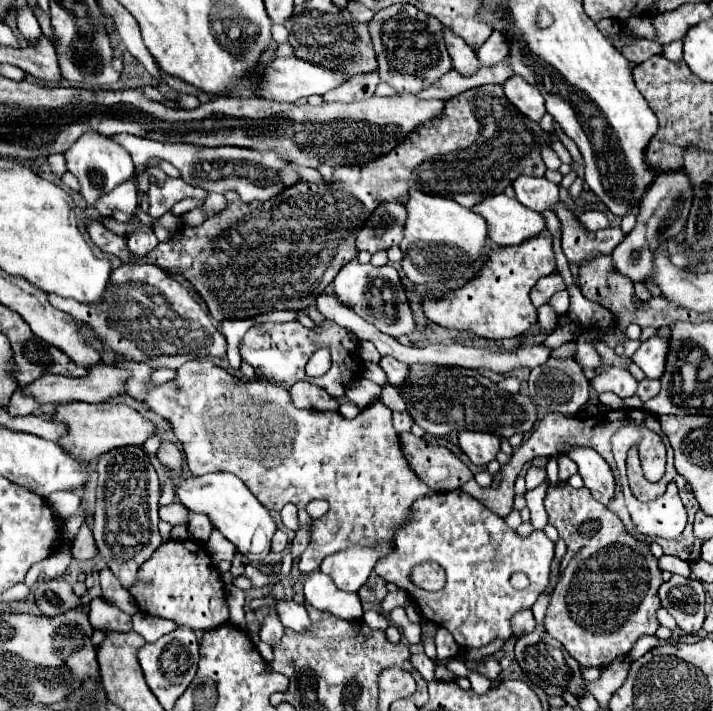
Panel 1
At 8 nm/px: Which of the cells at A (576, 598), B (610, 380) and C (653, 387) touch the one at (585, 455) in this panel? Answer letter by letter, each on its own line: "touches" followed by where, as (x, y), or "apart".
A: touches (593, 497)
B: apart
C: apart

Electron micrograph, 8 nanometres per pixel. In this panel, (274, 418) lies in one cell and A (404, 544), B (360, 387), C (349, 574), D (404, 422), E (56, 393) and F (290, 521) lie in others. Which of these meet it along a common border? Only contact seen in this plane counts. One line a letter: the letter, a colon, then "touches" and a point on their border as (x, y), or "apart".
A: touches (410, 513)
B: touches (368, 404)
C: touches (351, 549)
D: touches (393, 425)
E: touches (128, 376)
F: touches (287, 503)

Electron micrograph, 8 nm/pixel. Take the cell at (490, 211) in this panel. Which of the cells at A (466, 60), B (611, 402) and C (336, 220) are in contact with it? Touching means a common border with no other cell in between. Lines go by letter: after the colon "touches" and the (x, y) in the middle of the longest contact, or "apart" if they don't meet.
A: apart
B: apart
C: touches (486, 198)

